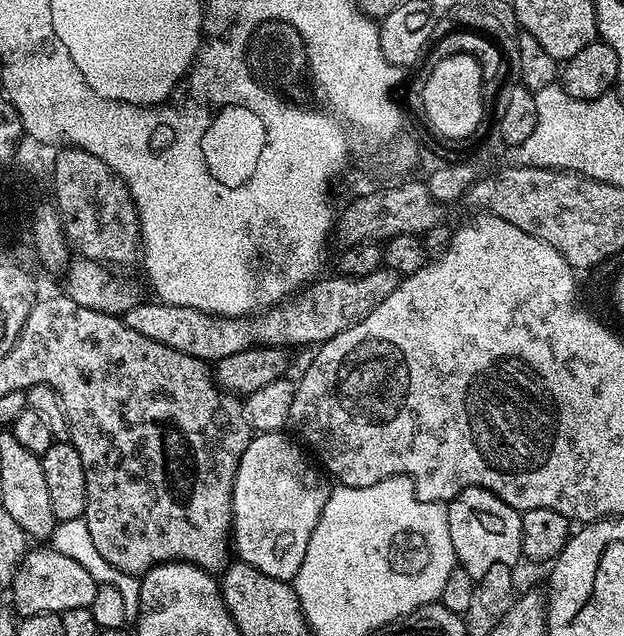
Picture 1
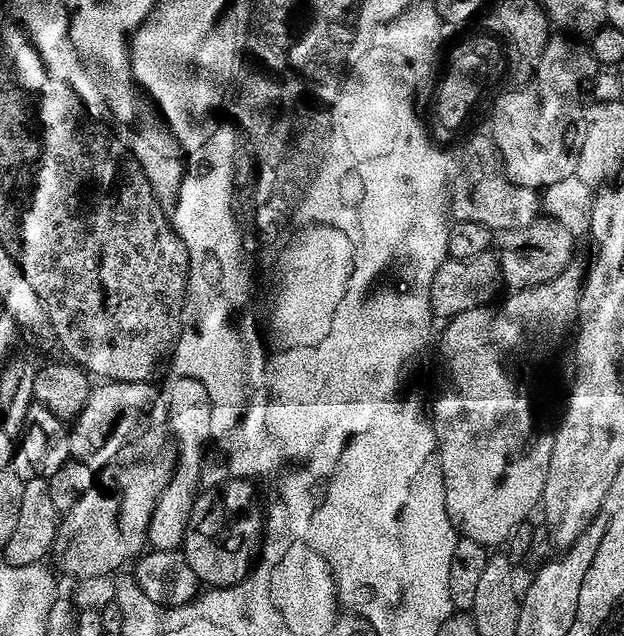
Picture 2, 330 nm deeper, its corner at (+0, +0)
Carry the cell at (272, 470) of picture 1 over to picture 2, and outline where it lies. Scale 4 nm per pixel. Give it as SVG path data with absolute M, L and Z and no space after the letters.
M229 478L217 488L203 489L194 502L182 551L190 570L205 585L225 588L248 575L260 555L264 539L262 504L256 501L256 488L251 479Z

